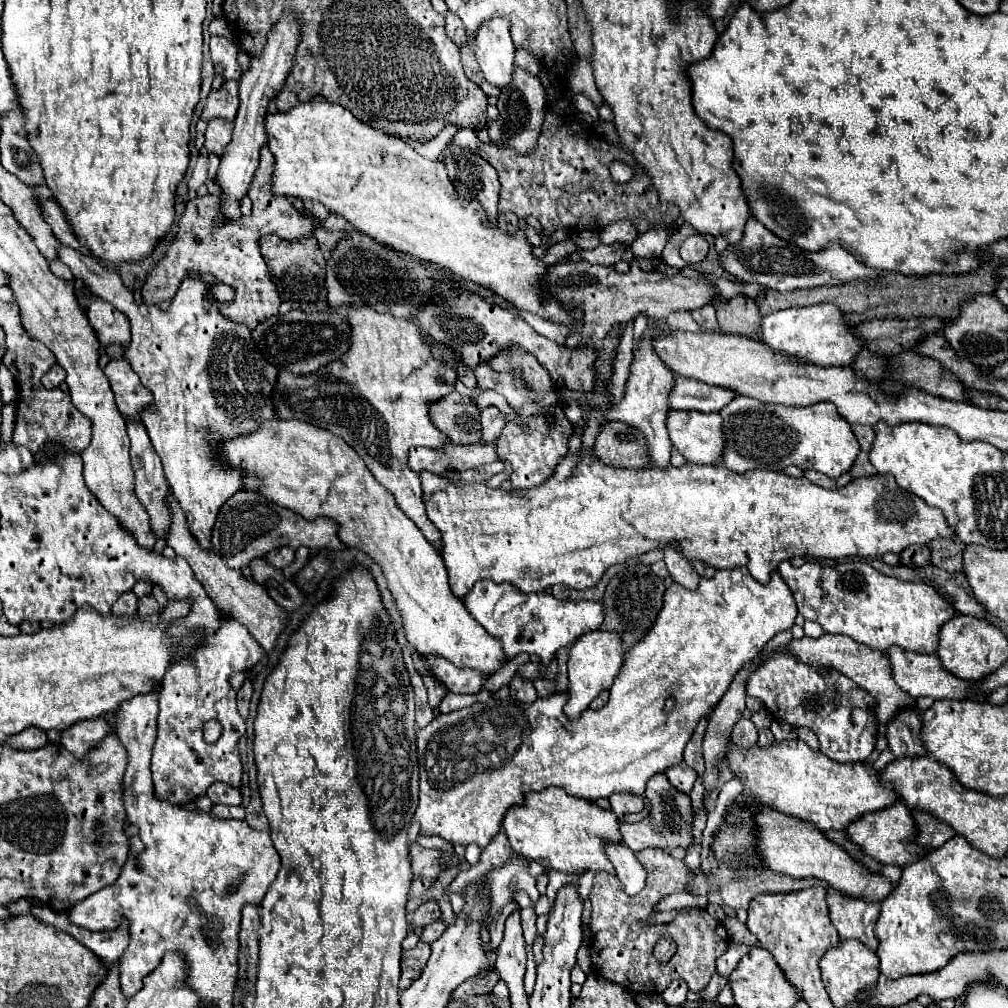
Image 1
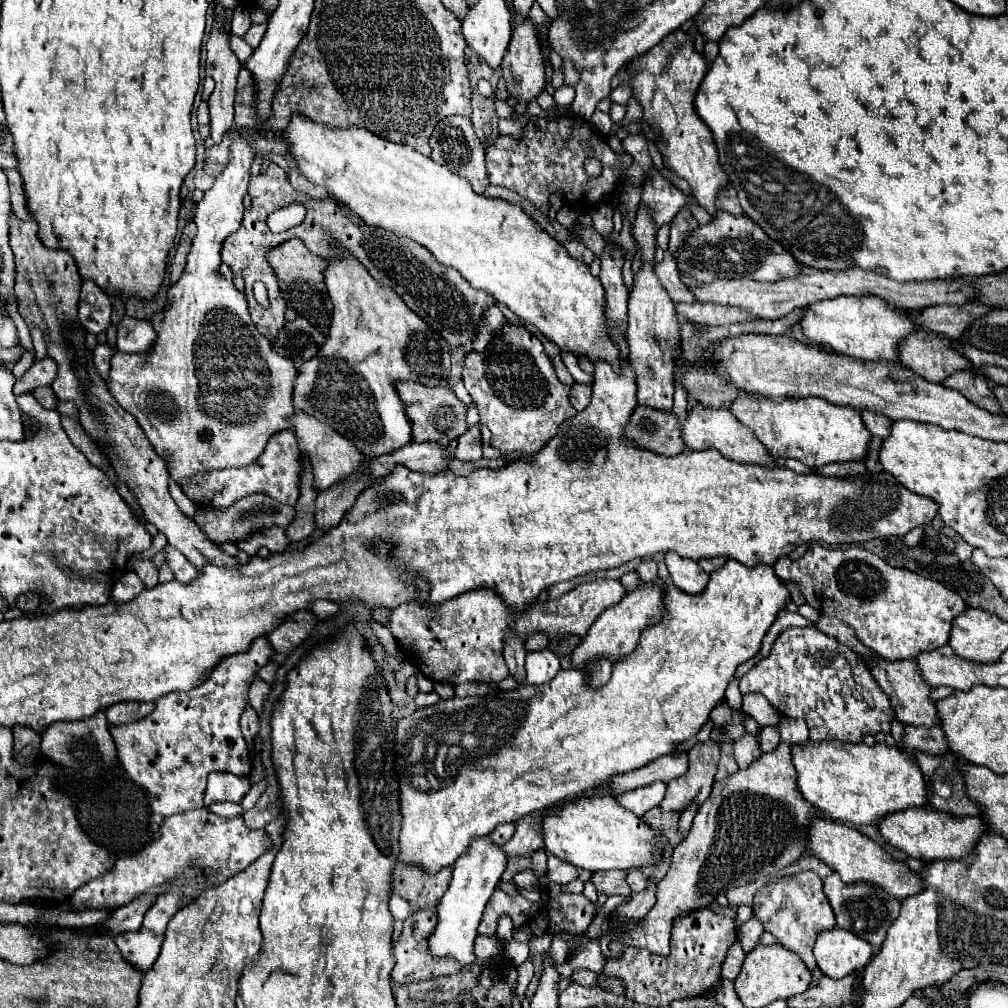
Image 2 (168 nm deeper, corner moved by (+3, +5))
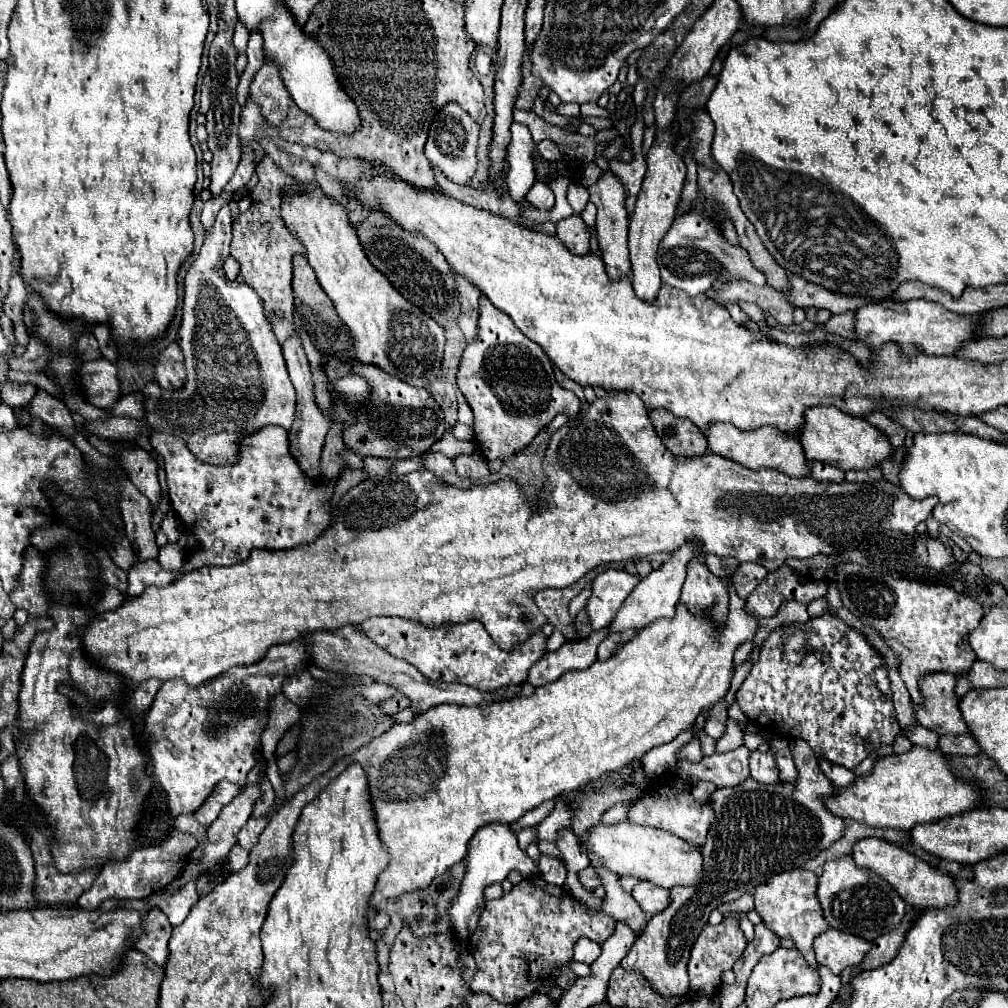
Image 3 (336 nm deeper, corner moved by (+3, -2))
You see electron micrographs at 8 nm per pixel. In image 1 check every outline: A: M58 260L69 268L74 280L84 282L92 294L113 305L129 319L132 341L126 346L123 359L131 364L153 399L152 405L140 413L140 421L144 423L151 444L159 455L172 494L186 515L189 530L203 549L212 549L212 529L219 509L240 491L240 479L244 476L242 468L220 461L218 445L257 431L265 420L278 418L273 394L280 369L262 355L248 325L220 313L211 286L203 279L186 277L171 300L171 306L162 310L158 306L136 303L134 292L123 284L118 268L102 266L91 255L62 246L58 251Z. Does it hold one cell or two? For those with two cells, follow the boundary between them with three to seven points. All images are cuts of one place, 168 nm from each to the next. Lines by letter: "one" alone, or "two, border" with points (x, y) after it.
A: one

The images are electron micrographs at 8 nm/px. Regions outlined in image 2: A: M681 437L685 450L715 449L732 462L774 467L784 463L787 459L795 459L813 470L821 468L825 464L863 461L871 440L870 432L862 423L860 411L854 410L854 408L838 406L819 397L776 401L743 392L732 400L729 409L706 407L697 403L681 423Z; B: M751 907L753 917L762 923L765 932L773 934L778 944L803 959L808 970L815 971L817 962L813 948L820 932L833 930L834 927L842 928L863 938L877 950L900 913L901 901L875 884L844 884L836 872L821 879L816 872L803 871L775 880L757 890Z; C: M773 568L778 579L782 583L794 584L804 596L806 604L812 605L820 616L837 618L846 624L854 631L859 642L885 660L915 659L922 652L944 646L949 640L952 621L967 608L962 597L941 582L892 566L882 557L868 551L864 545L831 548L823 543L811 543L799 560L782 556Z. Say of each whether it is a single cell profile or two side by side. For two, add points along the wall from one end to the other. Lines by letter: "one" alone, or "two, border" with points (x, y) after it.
A: two, border (729, 408), (729, 411), (753, 433), (767, 453), (778, 463)
B: two, border (823, 879), (823, 893), (834, 914), (836, 926)
C: one

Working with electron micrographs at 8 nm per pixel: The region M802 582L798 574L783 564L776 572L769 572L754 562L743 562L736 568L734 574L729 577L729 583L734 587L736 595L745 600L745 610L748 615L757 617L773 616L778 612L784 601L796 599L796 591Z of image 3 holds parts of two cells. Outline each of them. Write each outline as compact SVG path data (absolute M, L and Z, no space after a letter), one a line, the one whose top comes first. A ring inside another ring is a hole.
M743 562L736 568L734 574L729 577L729 583L734 587L736 595L745 600L756 589L769 573L765 567L754 562Z
M783 564L776 572L769 572L766 578L745 599L748 615L773 616L784 601L796 599L796 591L802 582L798 574Z

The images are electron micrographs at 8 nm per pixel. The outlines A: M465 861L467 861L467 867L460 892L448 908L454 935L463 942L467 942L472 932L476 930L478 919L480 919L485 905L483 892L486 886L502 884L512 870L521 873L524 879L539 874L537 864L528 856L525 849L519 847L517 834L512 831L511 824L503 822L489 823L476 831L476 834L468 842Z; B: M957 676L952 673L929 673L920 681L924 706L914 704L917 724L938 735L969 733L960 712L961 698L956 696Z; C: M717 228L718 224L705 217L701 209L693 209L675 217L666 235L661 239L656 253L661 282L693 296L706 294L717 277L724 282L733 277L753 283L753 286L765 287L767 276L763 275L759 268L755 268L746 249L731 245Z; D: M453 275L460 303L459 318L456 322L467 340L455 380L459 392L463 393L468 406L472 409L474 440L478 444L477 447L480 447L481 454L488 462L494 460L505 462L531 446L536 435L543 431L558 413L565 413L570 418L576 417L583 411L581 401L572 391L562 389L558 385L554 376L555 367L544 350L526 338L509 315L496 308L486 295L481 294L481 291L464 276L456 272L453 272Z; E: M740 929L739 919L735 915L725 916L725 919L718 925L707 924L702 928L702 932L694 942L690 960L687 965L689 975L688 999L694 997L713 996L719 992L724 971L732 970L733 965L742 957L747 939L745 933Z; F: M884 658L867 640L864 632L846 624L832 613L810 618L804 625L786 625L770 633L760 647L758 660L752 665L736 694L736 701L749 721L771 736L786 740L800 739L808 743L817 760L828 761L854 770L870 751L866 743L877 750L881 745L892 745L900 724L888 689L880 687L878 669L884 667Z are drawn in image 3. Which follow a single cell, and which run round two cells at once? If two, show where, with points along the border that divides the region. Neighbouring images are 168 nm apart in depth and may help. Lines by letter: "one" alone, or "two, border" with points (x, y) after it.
A: one
B: one
C: one
D: two, border (481, 294), (478, 302), (478, 330), (472, 340), (467, 342)
E: one
F: one

